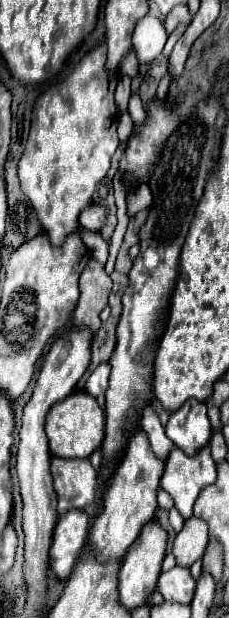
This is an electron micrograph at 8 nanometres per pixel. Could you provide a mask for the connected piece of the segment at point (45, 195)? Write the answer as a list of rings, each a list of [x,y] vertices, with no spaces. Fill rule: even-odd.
[[[100,43],[96,49],[90,49],[62,79],[60,85],[54,85],[50,87],[42,97],[38,97],[36,105],[34,105],[34,111],[32,111],[32,125],[30,125],[30,133],[28,133],[28,139],[26,139],[26,147],[24,147],[24,153],[22,153],[22,159],[18,163],[18,179],[20,179],[20,187],[22,191],[26,193],[26,197],[32,201],[34,205],[34,211],[38,213],[38,219],[44,227],[44,231],[48,233],[50,237],[50,243],[54,245],[62,245],[64,237],[72,231],[78,229],[78,215],[82,213],[82,209],[86,209],[90,205],[90,197],[92,193],[98,189],[100,181],[104,179],[108,167],[110,167],[110,159],[112,155],[116,153],[120,141],[118,141],[118,135],[116,135],[116,123],[118,123],[118,109],[116,109],[116,103],[114,103],[114,81],[110,79],[110,73],[106,71],[106,45]]]

